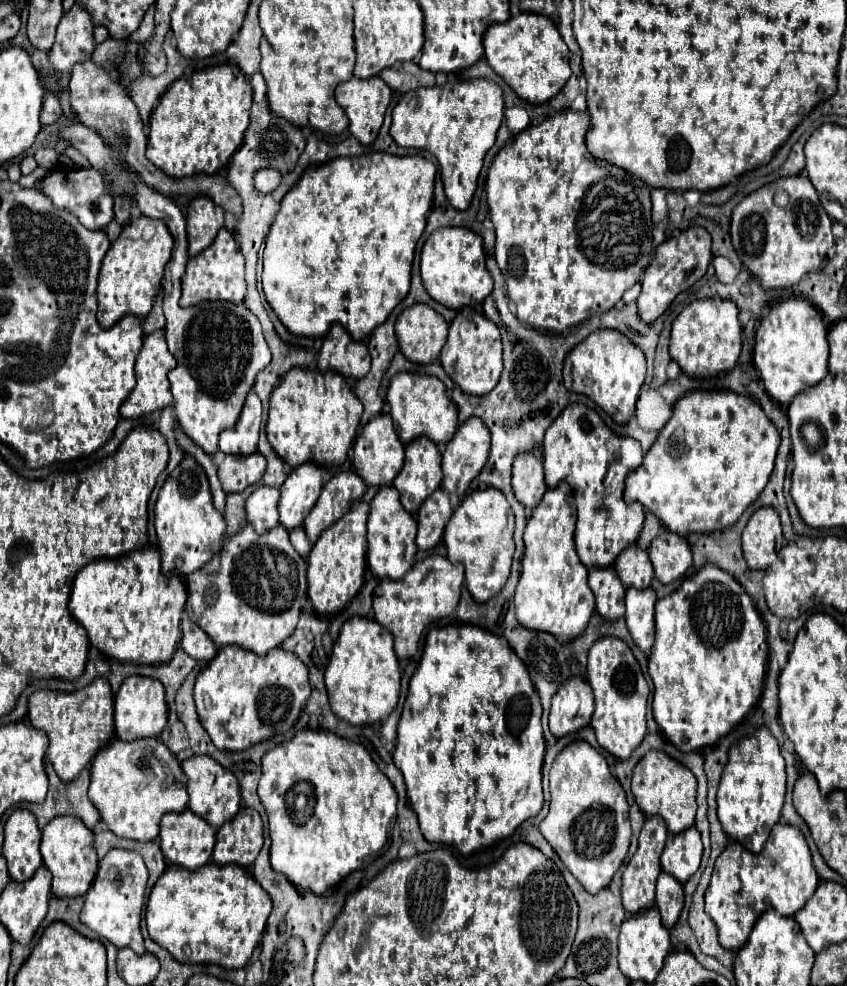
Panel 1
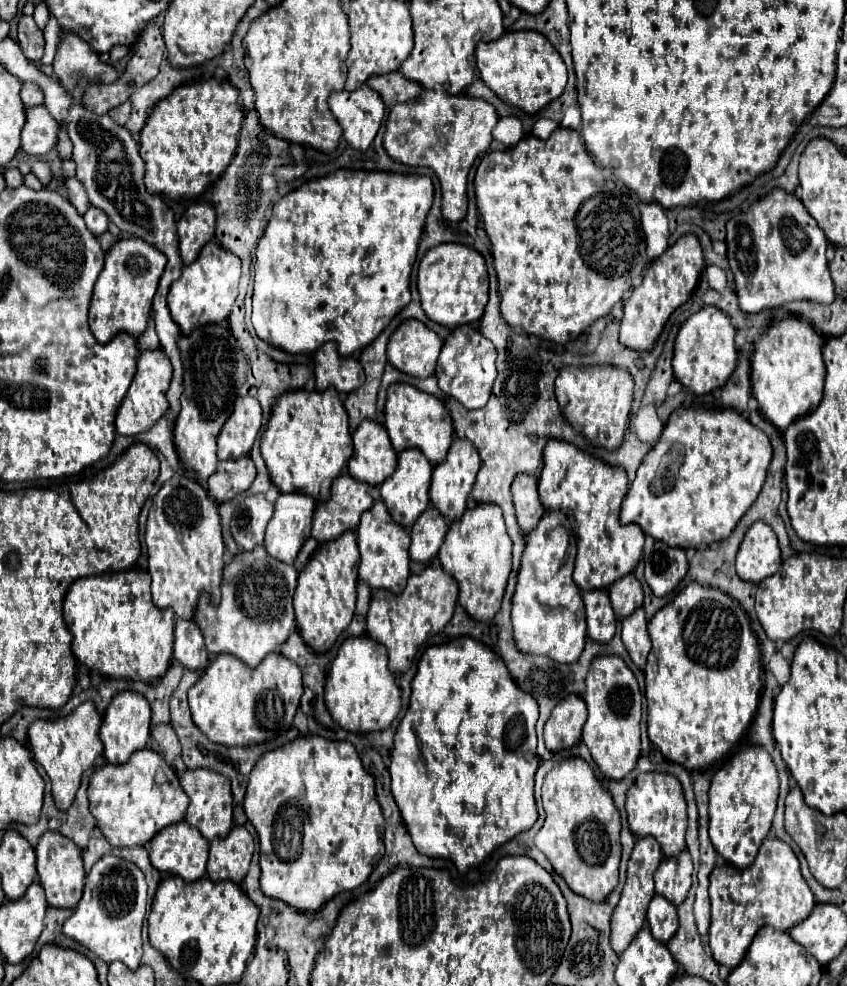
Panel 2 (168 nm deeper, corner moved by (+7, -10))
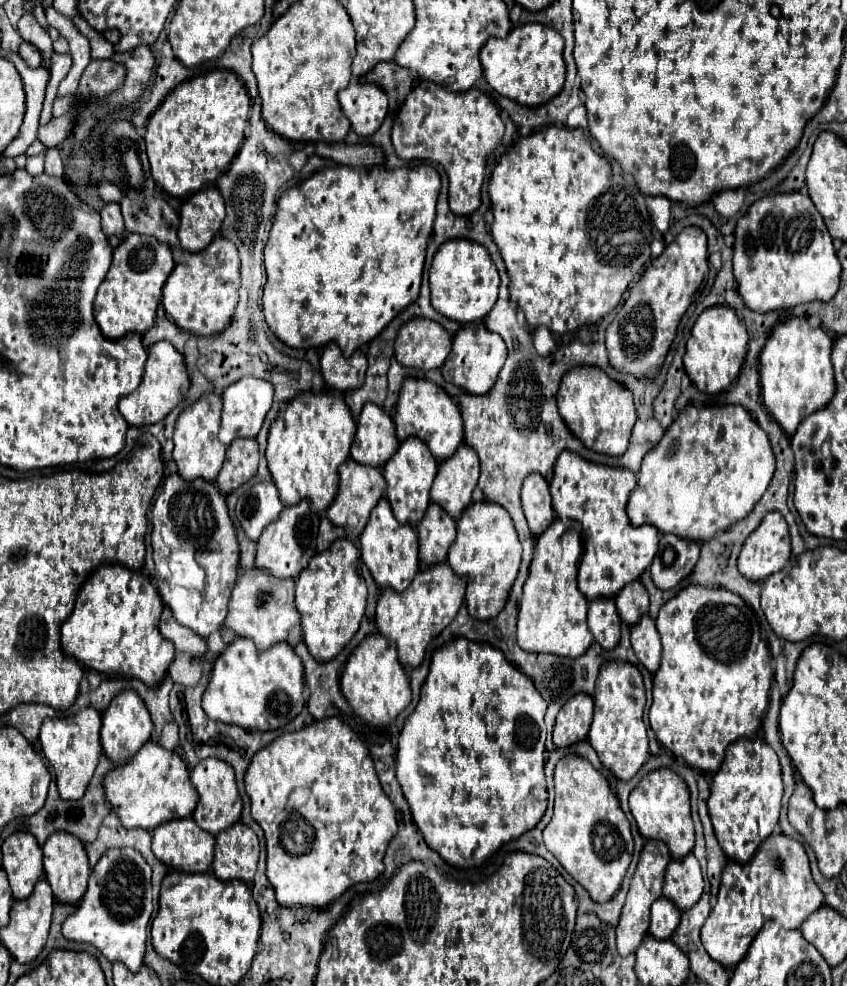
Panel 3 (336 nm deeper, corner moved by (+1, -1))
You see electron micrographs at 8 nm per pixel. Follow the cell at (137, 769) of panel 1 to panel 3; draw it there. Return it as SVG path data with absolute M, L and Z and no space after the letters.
M154 741L144 743L134 757L130 757L124 765L114 767L104 779L104 791L106 801L126 829L152 831L158 823L192 815L198 803L198 793L194 791L186 763L176 753L162 749Z

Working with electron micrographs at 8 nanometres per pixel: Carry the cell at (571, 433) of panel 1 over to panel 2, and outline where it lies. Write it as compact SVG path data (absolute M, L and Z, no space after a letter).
M552 440L544 450L538 492L544 508L564 512L576 526L578 554L574 582L580 590L606 590L638 566L644 532L638 524L622 526L618 520L622 500L628 492L628 476L622 468L612 468L568 442Z

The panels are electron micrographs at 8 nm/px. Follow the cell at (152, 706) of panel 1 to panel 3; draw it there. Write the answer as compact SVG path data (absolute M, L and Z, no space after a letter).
M122 691L120 695L114 697L114 701L102 713L100 739L102 739L102 747L104 747L106 757L110 757L116 765L126 763L126 759L130 759L146 741L150 741L152 727L154 725L152 725L150 711L146 709L140 695L136 691Z

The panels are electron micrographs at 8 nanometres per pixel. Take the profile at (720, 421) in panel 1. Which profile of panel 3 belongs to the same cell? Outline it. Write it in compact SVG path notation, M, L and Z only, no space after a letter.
M700 405L700 407L688 407L688 409L684 411L684 415L668 427L668 431L664 433L662 441L660 441L654 449L650 449L650 451L646 453L646 459L642 461L642 469L640 469L640 475L638 475L638 485L636 485L634 491L630 493L626 513L628 513L630 523L632 523L634 527L648 523L648 525L654 525L660 533L674 533L674 535L678 535L678 537L682 537L682 539L690 539L690 541L708 541L708 539L712 539L718 531L724 531L724 529L732 527L734 523L738 523L740 519L744 519L744 517L752 511L754 503L756 503L756 501L760 499L760 495L766 491L766 487L768 487L768 483L770 483L770 479L772 479L772 475L774 475L774 469L776 469L776 459L774 459L774 453L772 453L768 435L766 435L764 429L752 419L752 415L750 415L744 407L740 407L740 405Z

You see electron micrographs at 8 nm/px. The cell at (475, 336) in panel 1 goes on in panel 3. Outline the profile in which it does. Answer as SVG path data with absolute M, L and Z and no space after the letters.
M482 321L466 323L462 329L458 329L458 333L452 339L452 355L442 365L442 375L448 383L454 383L468 393L484 395L492 389L492 385L506 361L506 355L508 355L506 343L498 333L488 331Z

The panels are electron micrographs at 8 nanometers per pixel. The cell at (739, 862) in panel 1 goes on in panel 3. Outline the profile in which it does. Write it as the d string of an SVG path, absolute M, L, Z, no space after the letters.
M774 833L766 841L762 841L762 845L758 847L758 851L750 863L742 865L742 863L730 861L724 867L718 903L702 927L704 949L708 951L708 955L712 955L712 959L716 959L722 965L738 965L744 959L754 935L762 929L762 925L768 919L776 919L780 915L786 915L788 919L792 919L792 929L798 929L802 925L802 921L810 913L814 913L822 903L824 903L824 895L810 875L810 865L808 865L808 857L806 857L804 847L798 841L794 841L782 833Z

